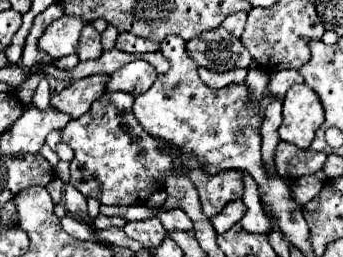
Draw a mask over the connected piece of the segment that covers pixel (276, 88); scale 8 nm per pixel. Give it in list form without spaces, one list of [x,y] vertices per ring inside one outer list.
[[[279,71],[279,73],[273,73],[271,75],[271,83],[269,83],[269,91],[273,95],[285,95],[289,85],[295,85],[295,83],[303,83],[303,77],[299,75],[299,71]]]

